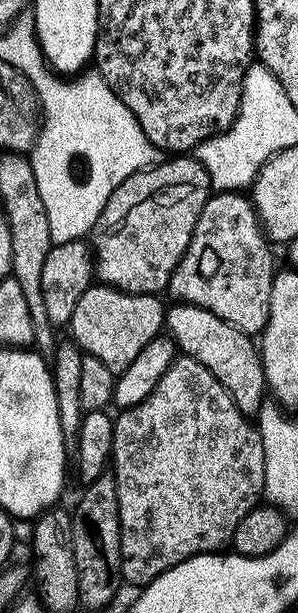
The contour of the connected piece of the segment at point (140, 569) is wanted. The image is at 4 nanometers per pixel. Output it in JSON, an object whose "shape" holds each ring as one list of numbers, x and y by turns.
{"shape":[[178,357,173,361,173,367,163,373,159,385,151,389,151,393,139,405,126,407,113,420,115,437,113,438,113,458,111,460,111,474,117,480,119,493,119,521,121,522,121,577,126,584,134,583,137,589,146,587,155,577,167,573,175,565,187,561,196,555,217,553,221,547,232,540,235,525,251,513,253,507,262,502,265,493,265,466,263,465,263,441,259,437,254,420,245,415,231,401,231,393,219,385,219,381,199,361,188,357]]}

